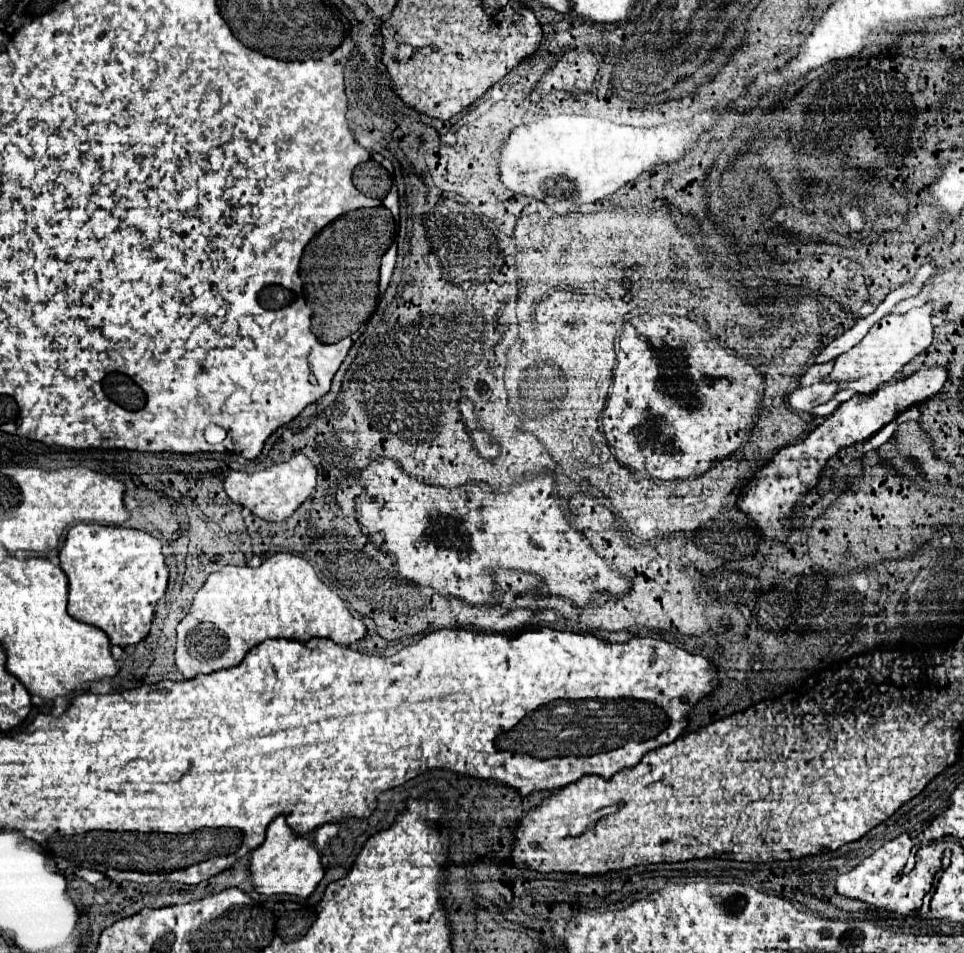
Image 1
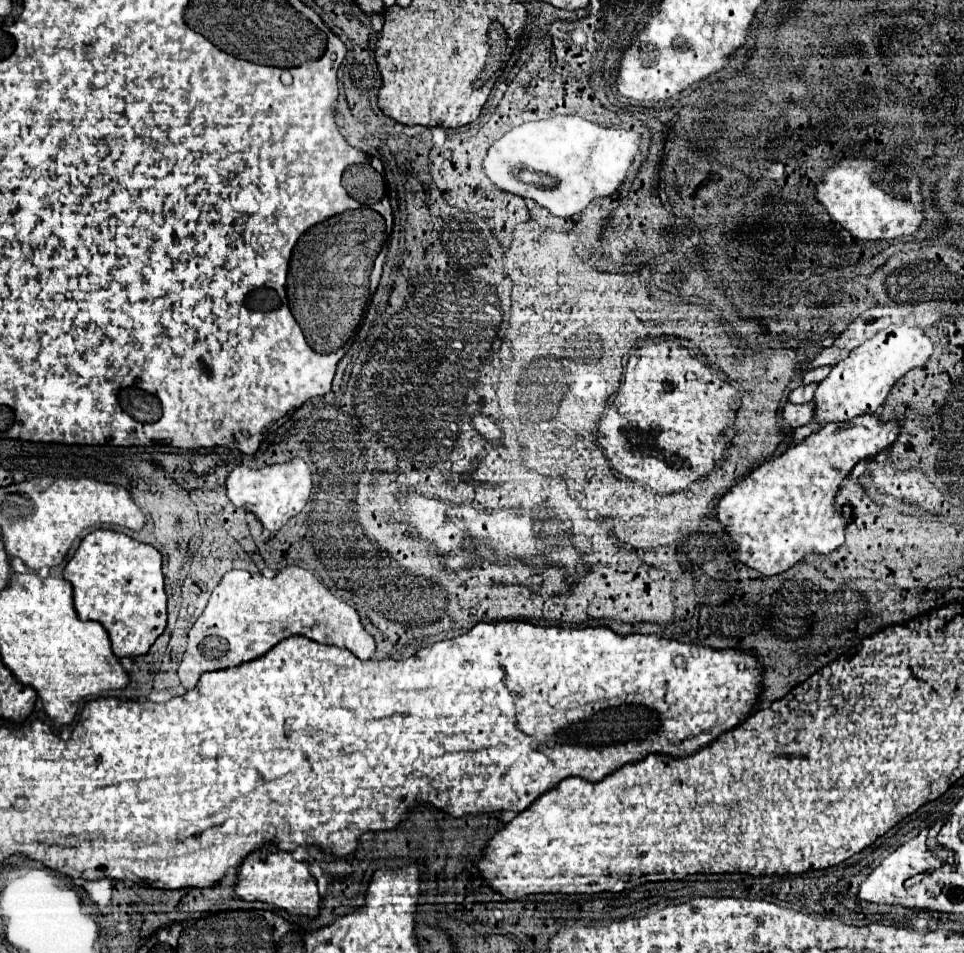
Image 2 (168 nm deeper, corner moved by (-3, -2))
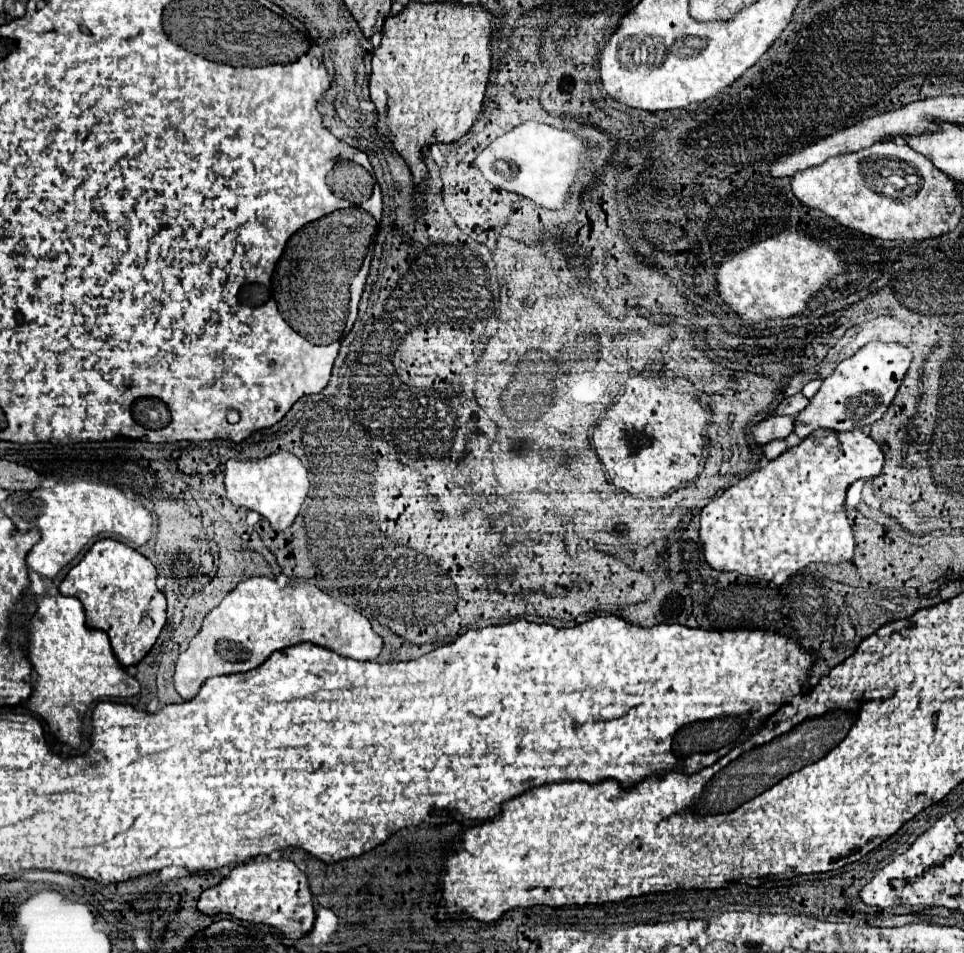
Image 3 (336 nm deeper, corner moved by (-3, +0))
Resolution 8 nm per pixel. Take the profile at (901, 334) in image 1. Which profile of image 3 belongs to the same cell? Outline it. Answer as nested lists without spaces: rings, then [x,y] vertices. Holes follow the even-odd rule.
[[[868,342],[862,350],[846,360],[842,360],[836,370],[824,378],[822,388],[810,400],[810,404],[796,416],[796,434],[800,438],[810,436],[818,428],[828,430],[850,430],[854,426],[868,426],[884,416],[896,390],[912,362],[912,350],[900,342]]]

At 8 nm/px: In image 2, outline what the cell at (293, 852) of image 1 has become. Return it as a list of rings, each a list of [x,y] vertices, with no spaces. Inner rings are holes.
[[[256,852],[248,854],[238,870],[234,894],[246,902],[266,902],[276,910],[286,910],[294,916],[316,918],[320,910],[320,896],[316,880],[308,872],[308,864],[296,862],[288,852],[270,852],[264,858]]]

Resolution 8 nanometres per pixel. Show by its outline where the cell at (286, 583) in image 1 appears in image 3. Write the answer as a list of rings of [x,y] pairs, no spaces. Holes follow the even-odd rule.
[[[252,576],[244,582],[238,582],[234,590],[230,590],[218,606],[214,606],[202,620],[200,632],[192,638],[190,646],[180,654],[174,674],[174,686],[176,692],[182,696],[182,700],[194,698],[198,694],[200,686],[210,676],[220,674],[232,674],[232,672],[246,672],[256,666],[260,666],[272,652],[300,644],[300,642],[314,642],[320,646],[326,646],[334,650],[340,656],[354,658],[354,660],[374,660],[378,658],[382,650],[382,638],[372,630],[370,620],[362,616],[358,610],[334,600],[326,592],[322,592],[314,584],[288,584],[284,588],[278,588],[274,580]]]

